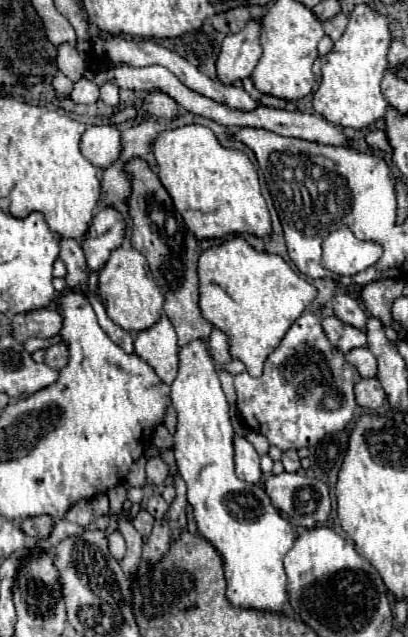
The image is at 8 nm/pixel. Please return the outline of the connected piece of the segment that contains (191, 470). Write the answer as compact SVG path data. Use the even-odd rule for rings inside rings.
M191 340L179 348L179 374L171 382L171 400L177 410L177 432L175 432L175 460L177 470L187 484L187 500L193 506L197 528L205 540L209 540L223 556L227 598L239 608L257 608L267 612L281 612L287 602L287 576L283 570L283 558L295 542L291 524L279 516L269 496L261 486L247 484L235 476L233 470L233 426L229 418L229 404L221 390L219 376L215 372L213 358L205 340Z

